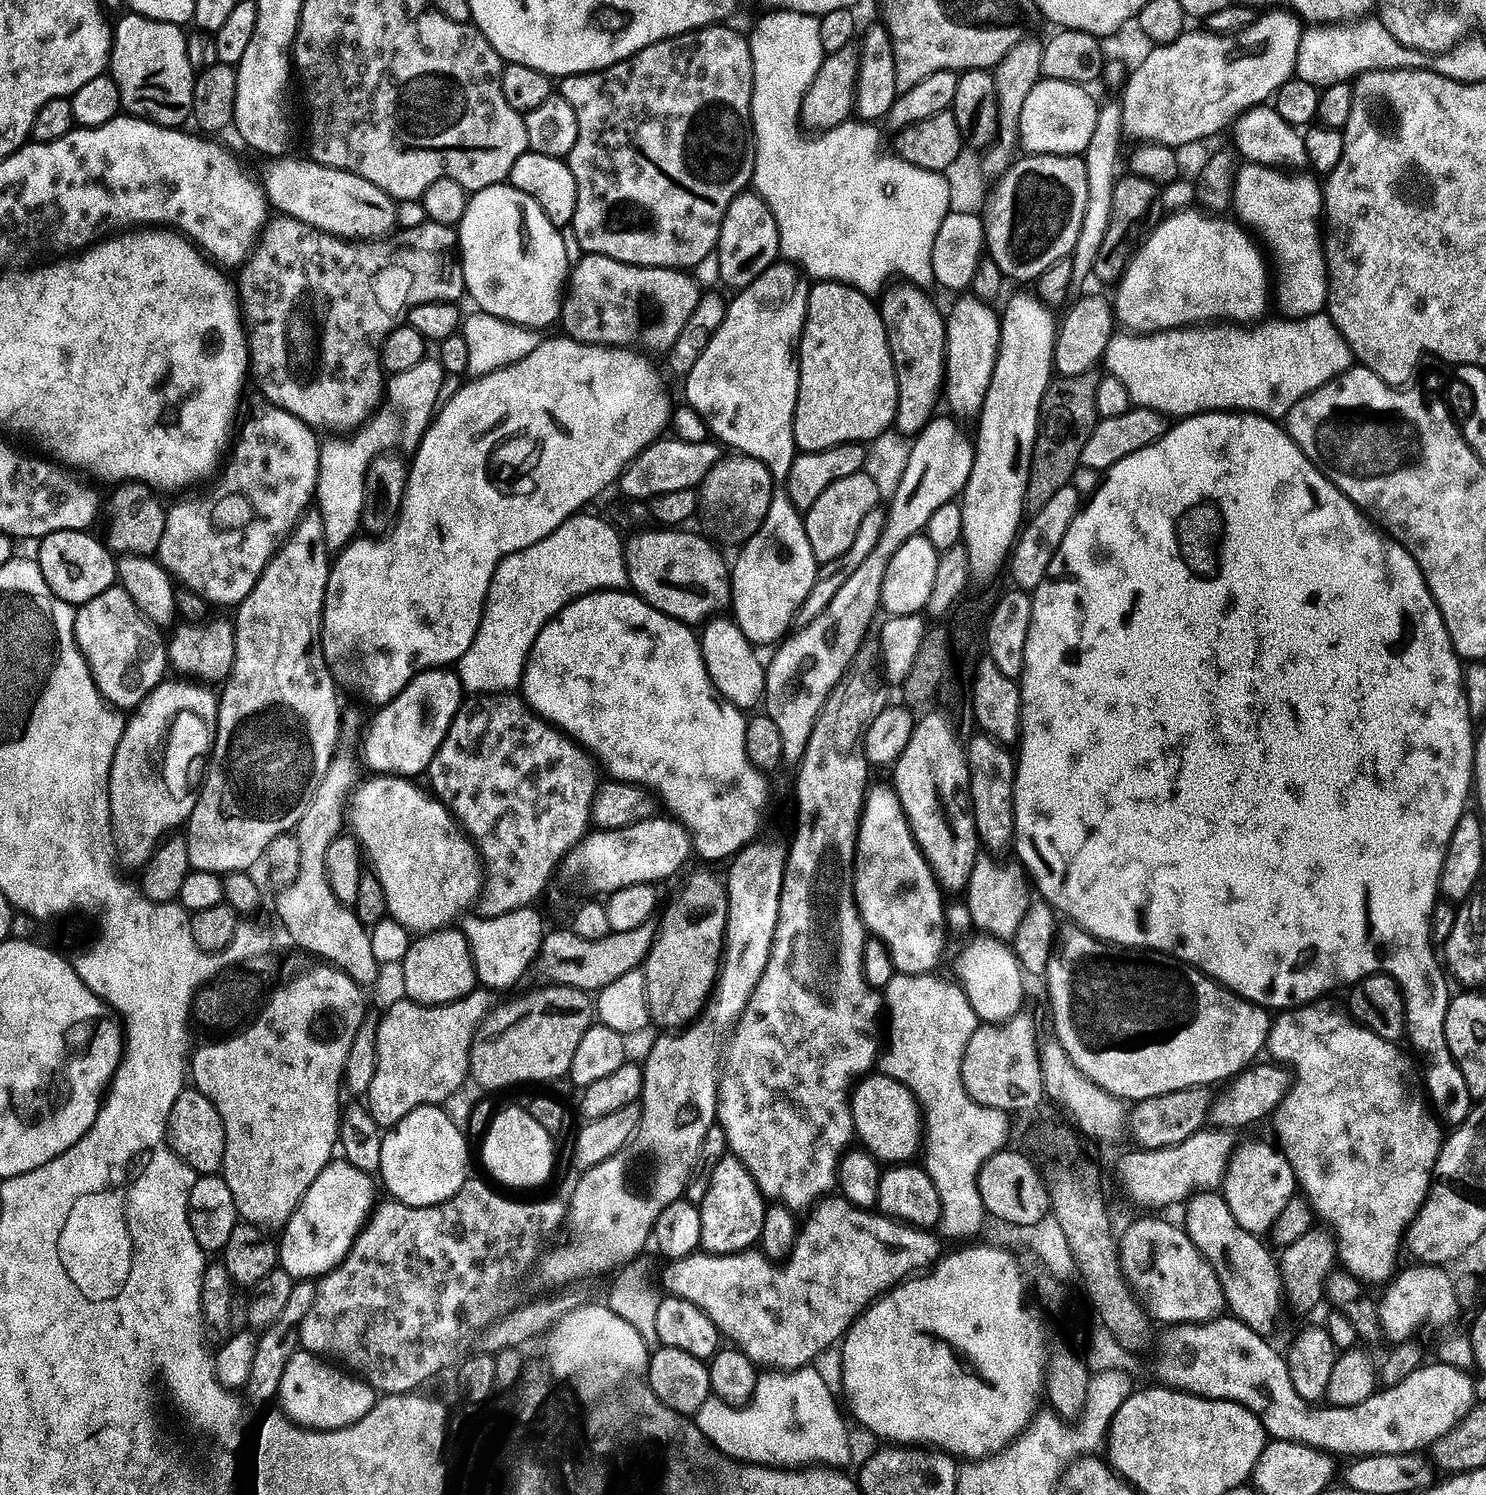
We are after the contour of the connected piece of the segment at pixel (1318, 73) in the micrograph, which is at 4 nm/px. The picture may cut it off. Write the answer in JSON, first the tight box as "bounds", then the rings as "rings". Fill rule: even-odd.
{"bounds":[1296,22,1432,90],"rings":[[[1362,22],[1354,30],[1338,34],[1317,27],[1305,31],[1297,62],[1296,76],[1302,82],[1310,82],[1315,88],[1327,90],[1339,84],[1347,84],[1365,76],[1367,72],[1394,71],[1400,69],[1429,69],[1432,56],[1419,48],[1407,48],[1394,38],[1380,22]]]}

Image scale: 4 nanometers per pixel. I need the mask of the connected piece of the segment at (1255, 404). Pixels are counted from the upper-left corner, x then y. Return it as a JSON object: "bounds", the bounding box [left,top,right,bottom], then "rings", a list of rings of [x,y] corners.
{"bounds":[1102,314,1354,419],"rings":[[[1321,314],[1318,316],[1306,316],[1303,318],[1279,318],[1273,324],[1260,324],[1257,328],[1234,328],[1232,326],[1210,326],[1200,328],[1201,326],[1181,326],[1173,329],[1161,329],[1156,333],[1143,336],[1126,336],[1126,346],[1128,348],[1112,348],[1107,344],[1102,361],[1105,373],[1115,377],[1127,386],[1128,392],[1132,396],[1133,403],[1139,408],[1148,408],[1158,411],[1163,415],[1174,419],[1187,419],[1189,416],[1197,416],[1203,412],[1215,411],[1247,411],[1252,414],[1259,414],[1265,418],[1287,417],[1292,407],[1300,399],[1311,392],[1317,391],[1323,384],[1331,382],[1332,379],[1342,375],[1354,364],[1354,353],[1344,335],[1338,330],[1338,326],[1332,320],[1331,316]]]}

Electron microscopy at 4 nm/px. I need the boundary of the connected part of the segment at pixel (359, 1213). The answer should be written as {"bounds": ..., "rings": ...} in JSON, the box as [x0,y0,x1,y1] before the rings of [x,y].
{"bounds":[279,1162,373,1282],"rings":[[[333,1162],[318,1174],[318,1178],[310,1186],[308,1193],[300,1199],[298,1210],[288,1219],[287,1225],[283,1229],[283,1232],[285,1231],[284,1237],[279,1237],[279,1267],[286,1274],[290,1274],[293,1281],[316,1282],[327,1276],[335,1268],[340,1267],[348,1259],[357,1236],[360,1235],[366,1221],[369,1219],[370,1213],[373,1211],[373,1177],[367,1172],[360,1172],[349,1162],[341,1163]]]}

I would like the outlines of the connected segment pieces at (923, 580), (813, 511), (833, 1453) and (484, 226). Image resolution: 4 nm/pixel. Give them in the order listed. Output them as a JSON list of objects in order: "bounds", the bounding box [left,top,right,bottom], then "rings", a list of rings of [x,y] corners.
[{"bounds":[844,534,940,636],"rings":[[[921,534],[910,538],[908,542],[892,558],[886,566],[886,576],[882,581],[882,590],[870,578],[860,572],[851,573],[844,584],[848,588],[848,612],[856,614],[852,618],[852,636],[856,632],[869,635],[872,619],[880,608],[880,600],[889,613],[889,617],[919,616],[925,611],[930,602],[938,578],[940,556],[927,535]]]},{"bounds":[804,471,880,566],"rings":[[[867,471],[854,474],[850,478],[842,478],[834,482],[834,486],[830,486],[826,494],[822,494],[818,502],[814,502],[812,508],[807,509],[804,529],[814,558],[820,566],[832,564],[835,560],[836,563],[843,561],[844,555],[852,549],[862,522],[866,522],[871,512],[877,511],[879,504],[876,503],[880,500],[880,488],[876,483],[878,483],[877,477]]]},{"bounds":[694,1368,852,1470],"rings":[[[812,1368],[801,1372],[788,1370],[783,1376],[780,1372],[761,1375],[756,1397],[744,1408],[732,1408],[718,1399],[710,1399],[702,1406],[700,1415],[694,1423],[702,1430],[712,1444],[715,1444],[725,1455],[745,1464],[763,1464],[785,1470],[800,1470],[805,1466],[821,1465],[827,1457],[835,1467],[847,1469],[852,1460],[852,1444],[848,1441],[848,1428],[844,1425],[844,1416],[836,1405],[836,1396],[828,1389],[824,1376]]]},{"bounds":[458,183,570,330],"rings":[[[511,183],[490,186],[486,190],[475,193],[468,201],[468,209],[458,225],[458,248],[464,251],[464,262],[462,269],[464,272],[464,282],[467,288],[467,295],[471,298],[475,306],[481,312],[487,312],[493,318],[504,320],[506,323],[516,324],[518,327],[529,328],[533,330],[543,330],[553,323],[559,321],[562,305],[566,299],[566,285],[570,280],[570,263],[568,264],[568,244],[564,241],[565,233],[556,227],[556,223],[548,217],[546,210],[542,208],[534,198],[530,198],[522,190],[512,187]]]}]

